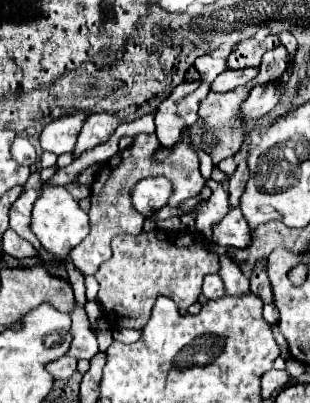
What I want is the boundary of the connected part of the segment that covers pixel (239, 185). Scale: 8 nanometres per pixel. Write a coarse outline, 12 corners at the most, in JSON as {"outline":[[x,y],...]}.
{"outline":[[242,159],[236,173],[228,181],[230,207],[240,205],[248,167]]}

